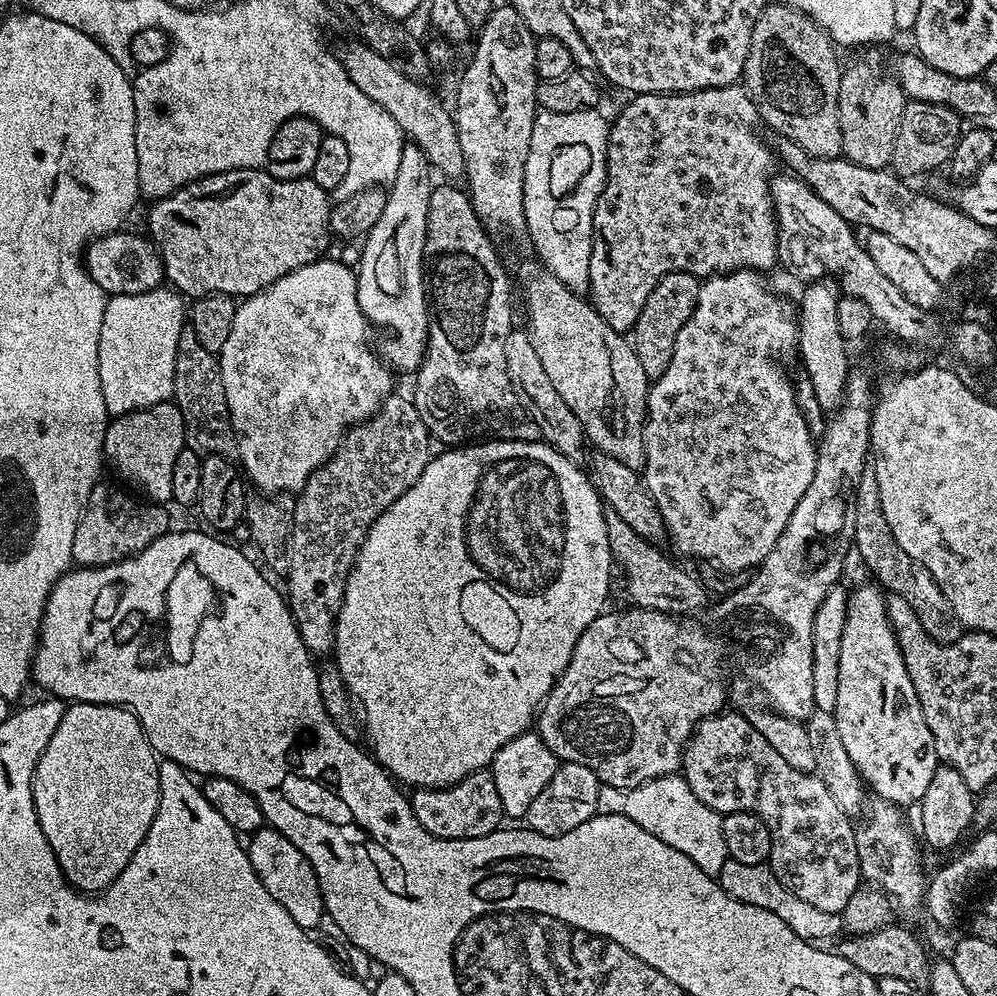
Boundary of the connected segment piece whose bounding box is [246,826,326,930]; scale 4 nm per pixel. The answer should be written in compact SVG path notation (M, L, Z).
M271 826L262 827L251 833L249 840L252 841L247 841L246 844L248 857L262 886L266 886L268 893L284 907L290 918L294 918L294 922L298 922L300 928L313 930L312 928L318 927L320 919L325 919L326 916L322 889L311 862L305 858L302 850L298 850L298 846L290 842L290 838L286 838L278 829Z

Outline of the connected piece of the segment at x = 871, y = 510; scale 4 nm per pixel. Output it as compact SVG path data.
M875 463L865 464L862 478L856 488L855 494L855 538L853 545L859 552L863 562L874 572L875 579L881 587L890 591L910 603L915 614L922 623L923 629L935 641L942 644L957 643L963 635L964 627L960 619L954 614L944 591L934 582L933 576L921 563L911 558L898 545L897 540L890 530L890 524L886 520L886 514L882 511L881 494L878 487L878 476Z

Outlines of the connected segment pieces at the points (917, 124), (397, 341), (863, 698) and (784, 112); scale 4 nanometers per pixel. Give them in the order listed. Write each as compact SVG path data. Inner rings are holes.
M909 101L904 107L898 138L894 144L891 171L900 178L910 177L942 167L950 160L964 130L963 119L952 107L938 103Z
M413 142L405 143L398 174L387 191L386 207L363 239L360 268L356 270L359 308L371 325L391 331L390 338L380 345L380 352L397 371L417 371L427 352L431 317L425 244L433 187L434 169L425 152Z
M875 583L872 584L853 587L848 597L841 656L838 658L838 696L834 713L839 736L863 783L871 791L873 788L881 801L897 806L915 805L926 794L930 778L934 778L938 757L918 694L914 694L914 682L910 682L910 674L906 674L906 662L902 662L896 635L888 621L885 593Z
M783 2L769 3L754 26L752 48L746 58L743 83L752 94L761 117L780 131L781 137L793 140L802 150L818 158L834 158L843 153L842 126L838 118L838 86L842 63L836 57L837 45L828 33L804 12Z

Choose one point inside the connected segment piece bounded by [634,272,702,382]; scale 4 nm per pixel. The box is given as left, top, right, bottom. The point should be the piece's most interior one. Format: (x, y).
(670, 304)

